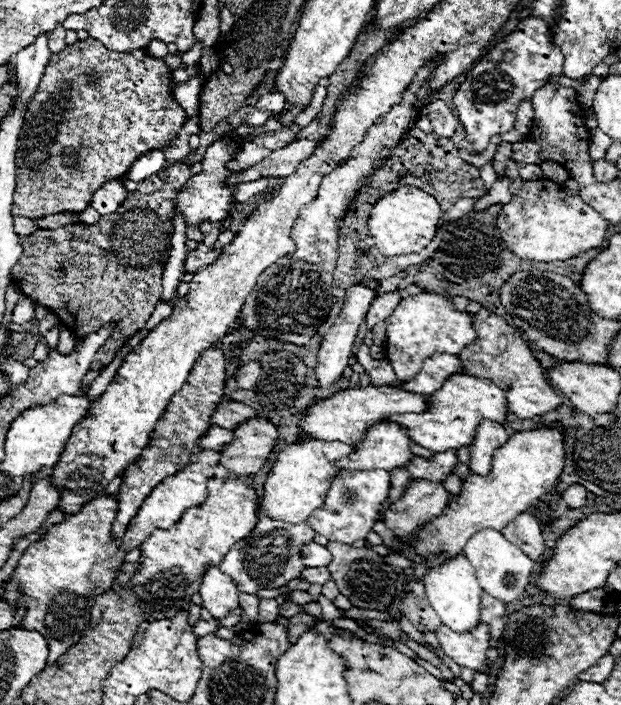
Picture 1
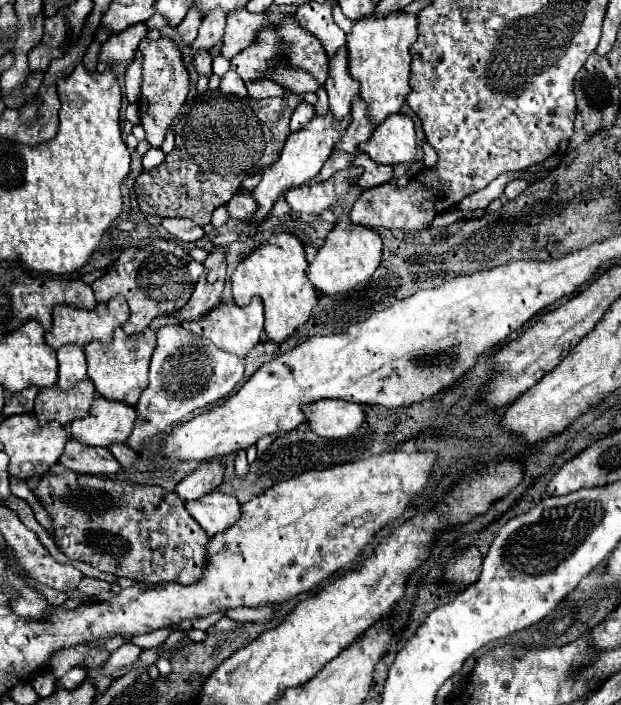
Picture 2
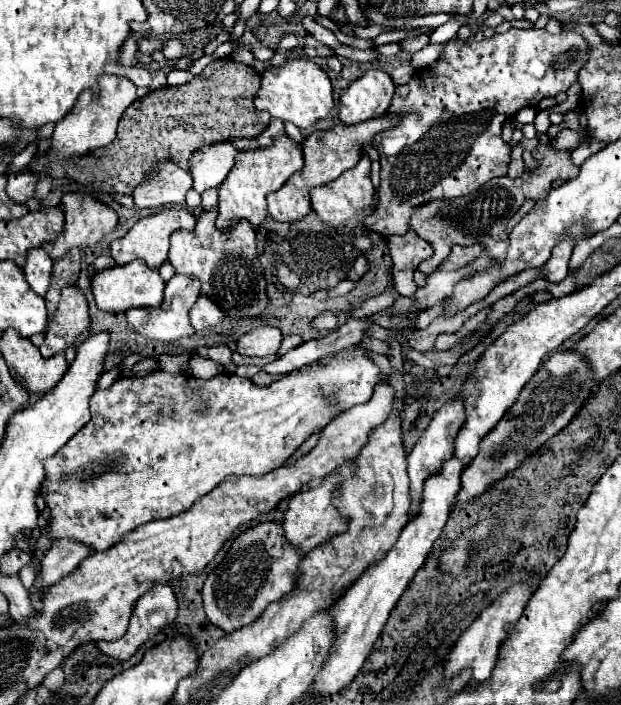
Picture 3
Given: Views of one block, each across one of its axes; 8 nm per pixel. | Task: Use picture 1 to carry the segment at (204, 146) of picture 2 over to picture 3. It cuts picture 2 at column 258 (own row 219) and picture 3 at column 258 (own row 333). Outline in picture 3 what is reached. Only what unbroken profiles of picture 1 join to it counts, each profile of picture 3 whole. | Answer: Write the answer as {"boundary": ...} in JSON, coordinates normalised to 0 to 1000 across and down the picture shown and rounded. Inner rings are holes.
{"boundary":[[[351,82],[341,85],[322,108],[316,108],[309,116],[296,122],[267,122],[242,130],[232,139],[222,139],[213,145],[190,176],[190,190],[177,207],[167,207],[161,213],[151,213],[142,221],[126,221],[116,227],[87,227],[81,233],[81,247],[87,252],[113,252],[119,258],[129,258],[142,272],[171,272],[171,275],[213,275],[219,264],[225,264],[232,255],[242,252],[242,241],[258,230],[258,227],[277,227],[300,244],[303,230],[309,218],[329,207],[341,207],[351,201],[367,201],[374,196],[412,196],[419,193],[435,173],[432,162],[419,162],[409,153],[409,139],[419,128],[419,105],[390,88],[370,85],[370,82]]]}

